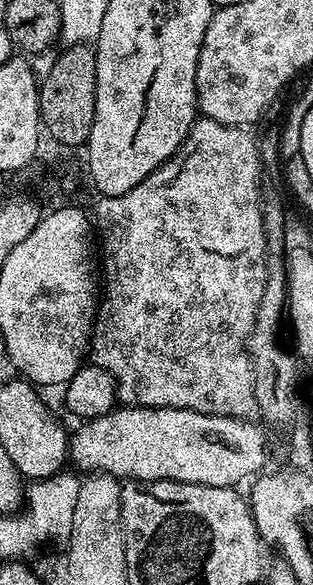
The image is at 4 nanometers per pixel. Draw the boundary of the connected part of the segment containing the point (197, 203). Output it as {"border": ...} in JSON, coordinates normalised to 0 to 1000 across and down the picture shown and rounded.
{"border":[[[661,202],[629,203],[601,226],[601,234],[581,243],[581,250],[543,272],[518,284],[505,284],[428,325],[403,325],[403,332],[387,335],[319,335],[307,349],[307,369],[300,362],[300,390],[313,398],[313,424],[332,429],[332,458],[326,451],[326,504],[313,513],[307,530],[307,550],[294,557],[294,579],[288,583],[291,621],[326,626],[371,648],[371,674],[380,689],[396,694],[431,694],[441,697],[604,697],[645,708],[674,711],[741,711],[751,718],[802,718],[821,709],[818,682],[812,680],[812,639],[805,638],[805,615],[792,610],[792,574],[805,569],[812,557],[812,537],[824,537],[824,516],[837,516],[837,496],[856,460],[850,456],[850,426],[856,410],[843,403],[843,352],[837,347],[837,326],[831,328],[831,260],[818,255],[818,246],[805,241],[802,224],[748,212],[712,212],[693,205]]]}

